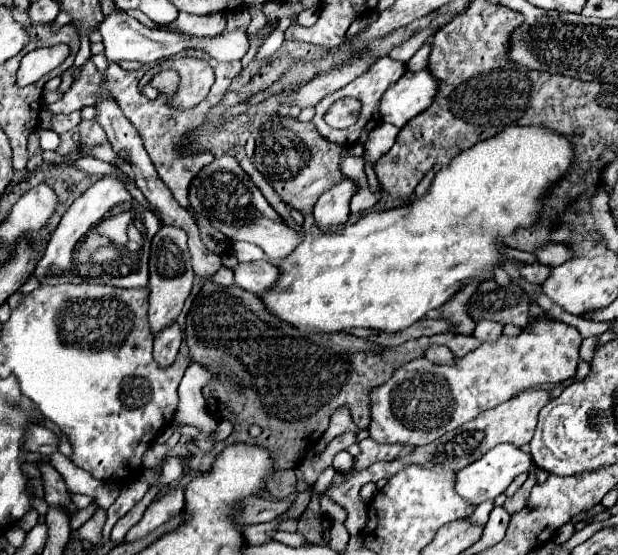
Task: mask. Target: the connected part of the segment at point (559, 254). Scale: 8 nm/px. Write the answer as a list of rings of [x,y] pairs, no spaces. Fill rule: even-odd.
[[[547,243],[539,251],[535,251],[535,257],[543,265],[557,267],[557,265],[565,263],[571,257],[571,251],[563,243]]]

